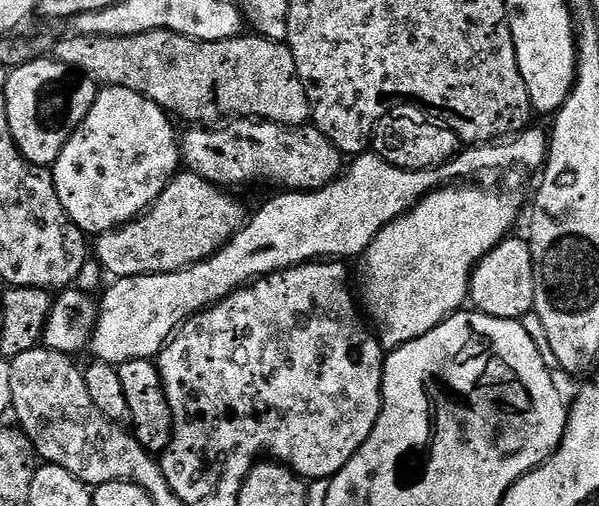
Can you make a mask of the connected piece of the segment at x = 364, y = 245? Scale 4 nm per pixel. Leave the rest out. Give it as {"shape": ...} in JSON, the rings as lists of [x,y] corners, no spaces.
{"shape":[[[529,127],[507,143],[489,143],[465,148],[457,153],[454,160],[446,162],[438,169],[399,169],[386,163],[375,153],[365,151],[353,160],[356,162],[353,163],[352,170],[350,165],[347,172],[337,177],[325,189],[284,191],[276,195],[280,197],[270,198],[253,217],[251,214],[244,228],[239,229],[214,257],[208,257],[205,261],[177,273],[151,273],[141,277],[121,277],[113,280],[113,285],[108,290],[103,290],[104,298],[101,296],[98,301],[100,317],[92,332],[91,356],[95,360],[117,367],[134,359],[146,361],[155,358],[189,317],[210,308],[211,305],[217,305],[235,289],[243,289],[257,277],[268,277],[279,269],[292,269],[295,265],[307,265],[310,261],[359,258],[367,251],[384,225],[407,213],[429,193],[461,179],[475,178],[472,176],[483,169],[508,169],[511,165],[521,165],[524,169],[532,169],[535,165],[536,168],[543,166],[548,159],[549,140],[549,134],[545,130],[543,133],[540,129]]]}

